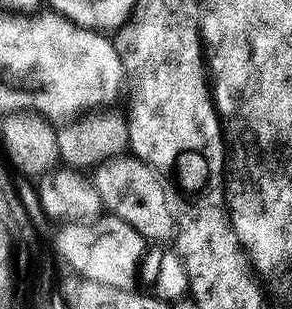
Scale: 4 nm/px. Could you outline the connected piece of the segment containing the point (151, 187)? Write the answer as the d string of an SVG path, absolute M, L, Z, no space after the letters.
M126 154L98 166L92 174L96 190L100 190L102 207L107 213L132 226L148 242L154 240L175 239L180 223L180 200L171 181L162 177L161 172L153 168L153 163L145 164L133 154Z

